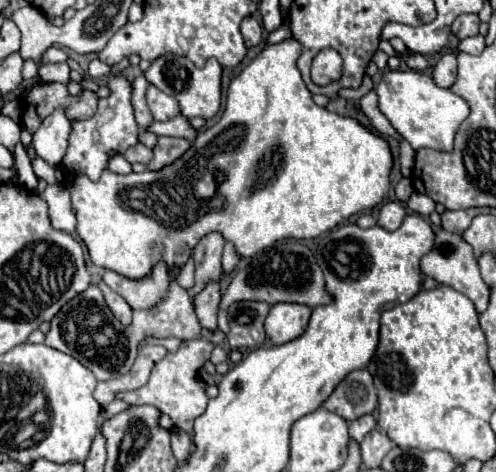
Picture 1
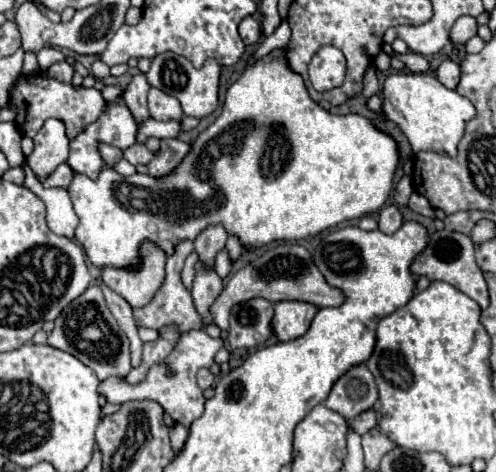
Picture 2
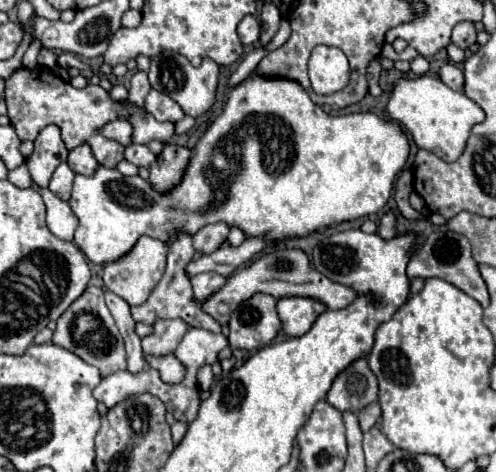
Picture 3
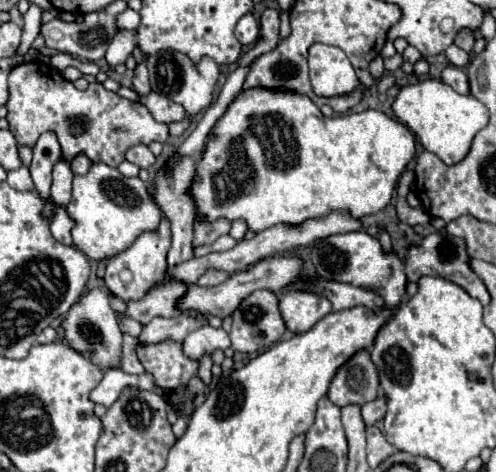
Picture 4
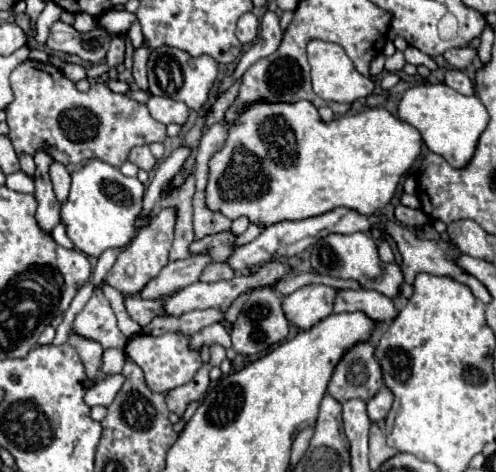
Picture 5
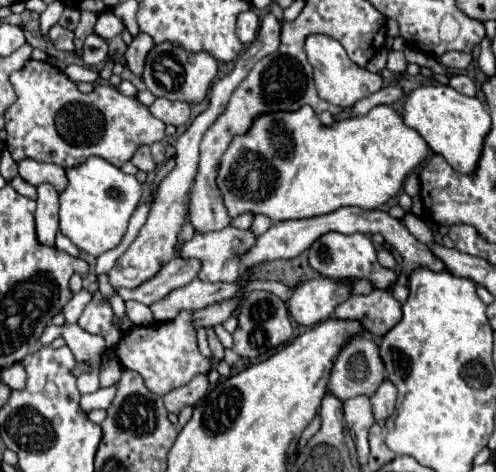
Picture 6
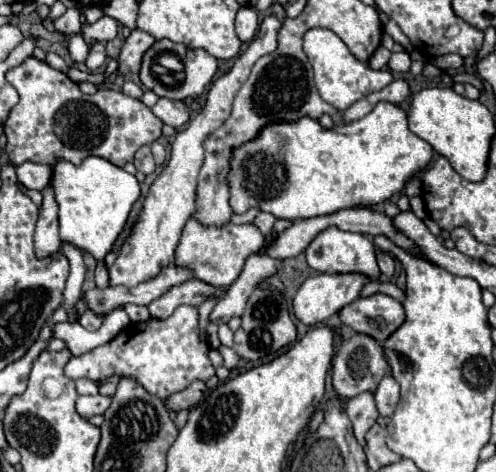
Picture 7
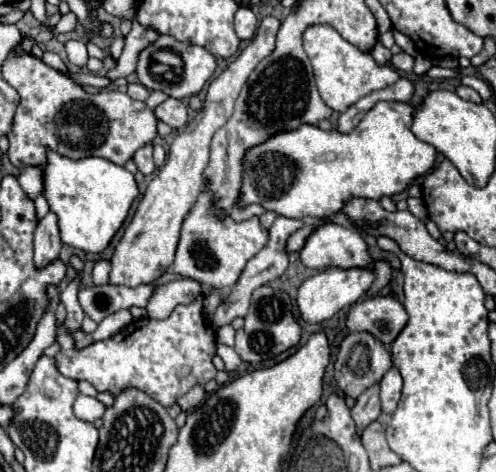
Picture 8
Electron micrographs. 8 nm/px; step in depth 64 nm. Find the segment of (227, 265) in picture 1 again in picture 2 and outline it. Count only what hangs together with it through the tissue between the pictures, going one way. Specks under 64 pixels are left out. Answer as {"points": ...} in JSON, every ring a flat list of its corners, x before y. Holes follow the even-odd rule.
{"points":[[230,236,230,238,228,238,228,242,226,242,226,252,228,252,228,256,230,256,232,262,236,262,236,260,242,256,242,246,240,246,240,242,238,242,236,236]]}

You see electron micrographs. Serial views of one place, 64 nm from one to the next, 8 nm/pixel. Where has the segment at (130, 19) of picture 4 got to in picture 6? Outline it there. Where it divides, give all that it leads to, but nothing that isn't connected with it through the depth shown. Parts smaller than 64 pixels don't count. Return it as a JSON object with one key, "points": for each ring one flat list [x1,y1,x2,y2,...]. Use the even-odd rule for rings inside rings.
{"points":[[102,12,94,27,94,33,103,38,113,38,125,30,124,23,112,12]]}

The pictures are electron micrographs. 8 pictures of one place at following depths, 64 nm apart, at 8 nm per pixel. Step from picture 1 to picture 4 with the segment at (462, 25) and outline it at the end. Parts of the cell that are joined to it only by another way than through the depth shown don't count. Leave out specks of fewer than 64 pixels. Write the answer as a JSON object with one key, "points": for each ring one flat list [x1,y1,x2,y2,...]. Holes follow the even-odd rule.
{"points":[[462,28,462,30,456,34,454,44,456,44,458,48,462,48,462,50,470,52,470,50,472,50,472,46,474,46,474,32,472,32,470,28]]}

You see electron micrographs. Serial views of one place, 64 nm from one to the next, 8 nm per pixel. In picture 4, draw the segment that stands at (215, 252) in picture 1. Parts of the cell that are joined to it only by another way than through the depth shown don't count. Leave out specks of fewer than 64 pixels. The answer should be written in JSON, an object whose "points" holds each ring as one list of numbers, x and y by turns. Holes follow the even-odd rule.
{"points":[[200,218,194,220,194,246,202,244,212,244,216,242,222,234,230,232,230,222,220,218,216,222,202,222]]}

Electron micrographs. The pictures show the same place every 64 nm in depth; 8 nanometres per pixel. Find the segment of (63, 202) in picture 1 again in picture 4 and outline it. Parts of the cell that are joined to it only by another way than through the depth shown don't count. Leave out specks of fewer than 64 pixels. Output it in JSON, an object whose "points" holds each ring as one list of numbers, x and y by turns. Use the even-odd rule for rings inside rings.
{"points":[[50,198,48,202,52,204,52,216,48,218,48,222,50,222,50,232,52,232,52,236,54,236,58,242,70,246,70,244,72,244,72,234,70,234,70,230,74,228,74,220,68,216,68,212,66,212,64,206,56,204,52,198]]}

